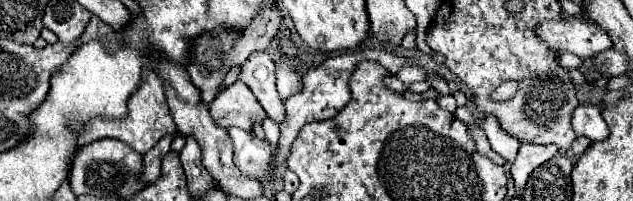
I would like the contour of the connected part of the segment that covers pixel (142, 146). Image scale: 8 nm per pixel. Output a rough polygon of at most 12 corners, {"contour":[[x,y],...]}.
{"contour":[[142,72],[124,120],[90,118],[76,152],[116,138],[146,154],[176,132],[158,74]]}

